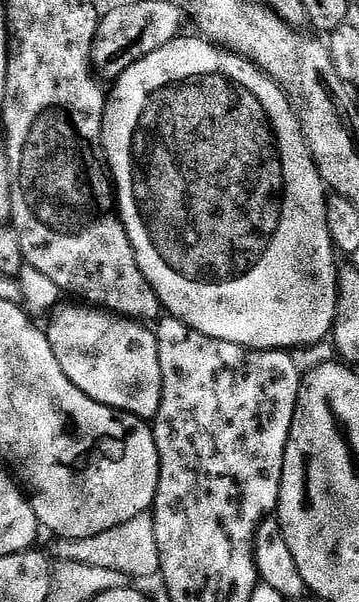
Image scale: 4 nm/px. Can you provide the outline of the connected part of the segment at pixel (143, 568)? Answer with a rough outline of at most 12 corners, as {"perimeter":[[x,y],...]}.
{"perimeter":[[151,513],[97,537],[59,539],[63,563],[113,569],[131,581],[160,574]]}

